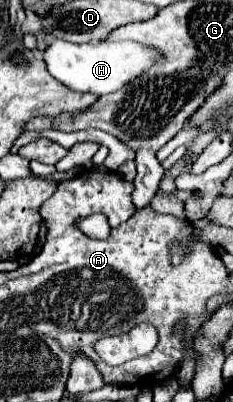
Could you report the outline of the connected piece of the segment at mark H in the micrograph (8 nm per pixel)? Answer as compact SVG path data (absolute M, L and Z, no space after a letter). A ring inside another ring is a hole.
M53 41L43 51L43 61L49 69L49 73L65 87L79 91L79 93L93 93L93 95L107 95L117 89L121 89L125 83L147 71L157 53L151 49L145 49L143 45L135 41L119 41L119 43L107 43L107 41L91 41L91 43L69 43L69 41Z

